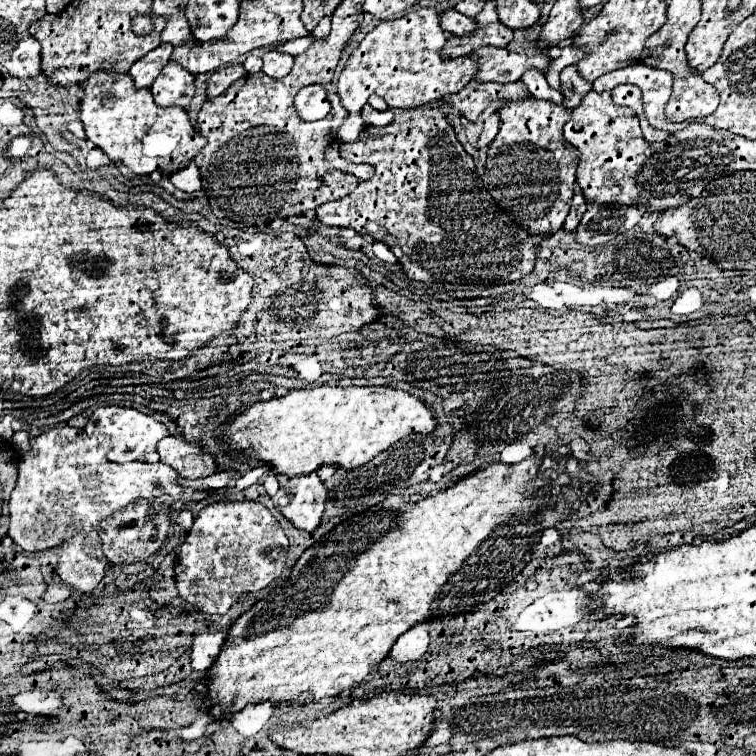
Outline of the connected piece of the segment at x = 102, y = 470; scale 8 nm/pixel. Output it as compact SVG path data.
M53 427L47 433L33 437L31 449L19 461L19 479L17 479L17 485L9 499L9 517L11 517L9 537L25 551L43 551L49 547L57 547L81 531L93 531L105 517L111 517L113 513L123 511L127 505L137 503L139 499L153 503L155 487L173 499L173 507L177 503L191 503L193 495L197 495L197 493L199 495L213 493L209 489L183 487L179 483L177 471L163 463L141 463L141 461L111 463L117 461L109 461L107 451L97 443L97 439L89 437L85 427L82 430L84 433L75 427Z

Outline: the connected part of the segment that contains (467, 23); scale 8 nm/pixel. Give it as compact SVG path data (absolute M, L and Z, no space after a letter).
M447 9L447 11L441 13L441 27L443 27L443 31L449 31L449 33L453 33L457 37L473 35L477 31L475 19L465 17L455 9Z

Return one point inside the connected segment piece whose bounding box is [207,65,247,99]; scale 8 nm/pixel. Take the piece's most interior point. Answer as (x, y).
(220, 80)

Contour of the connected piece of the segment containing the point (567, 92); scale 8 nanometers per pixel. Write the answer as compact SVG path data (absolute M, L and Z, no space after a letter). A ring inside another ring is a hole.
M575 65L565 67L565 73L561 73L561 93L565 95L565 107L573 109L583 99L583 95L591 91L591 83L585 81Z

